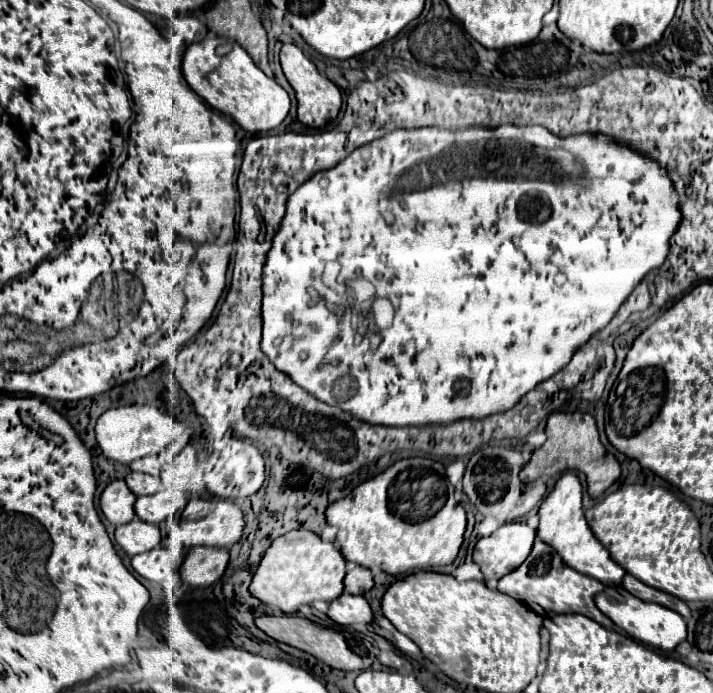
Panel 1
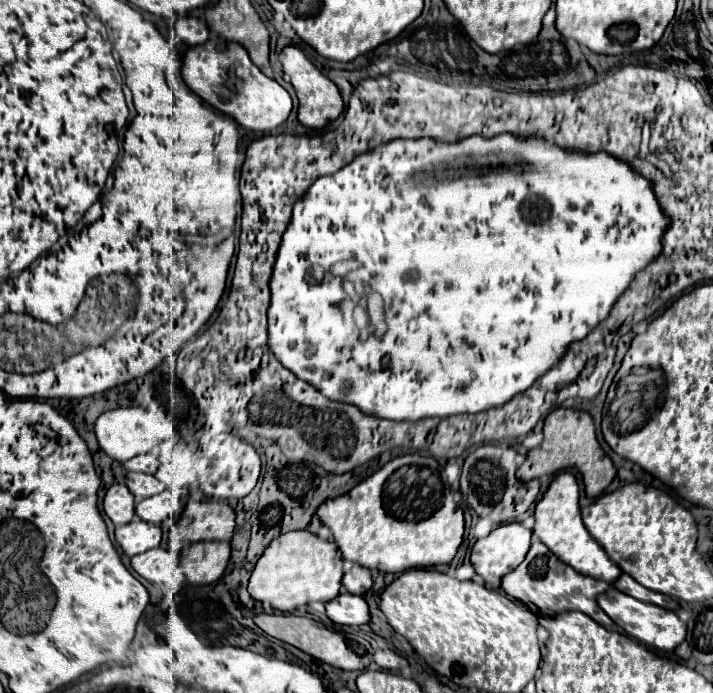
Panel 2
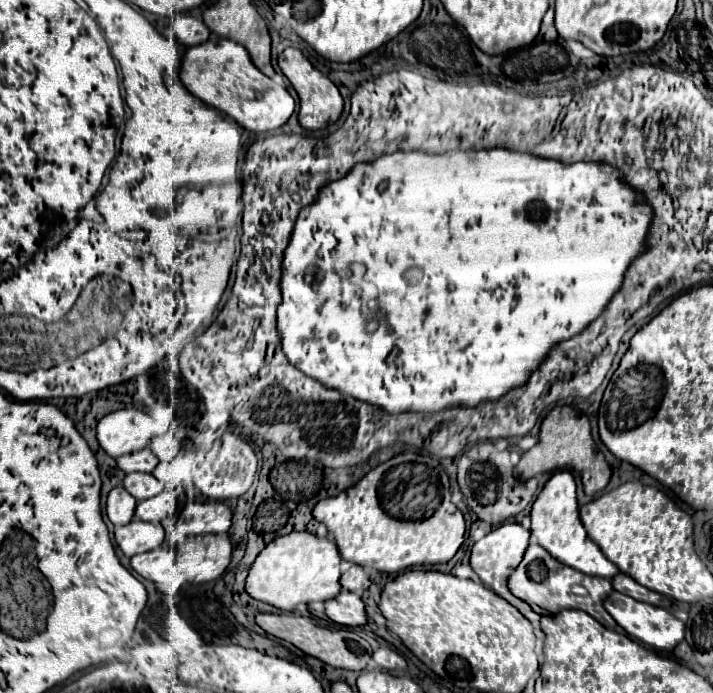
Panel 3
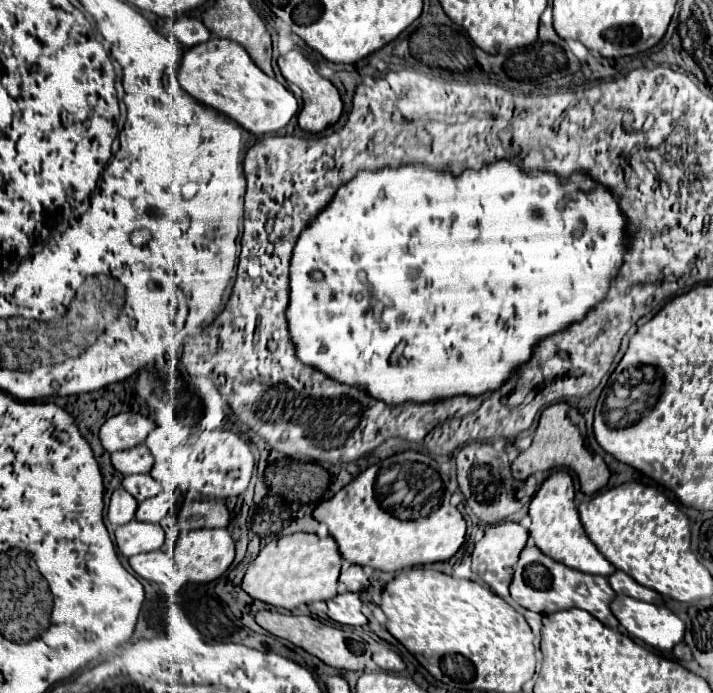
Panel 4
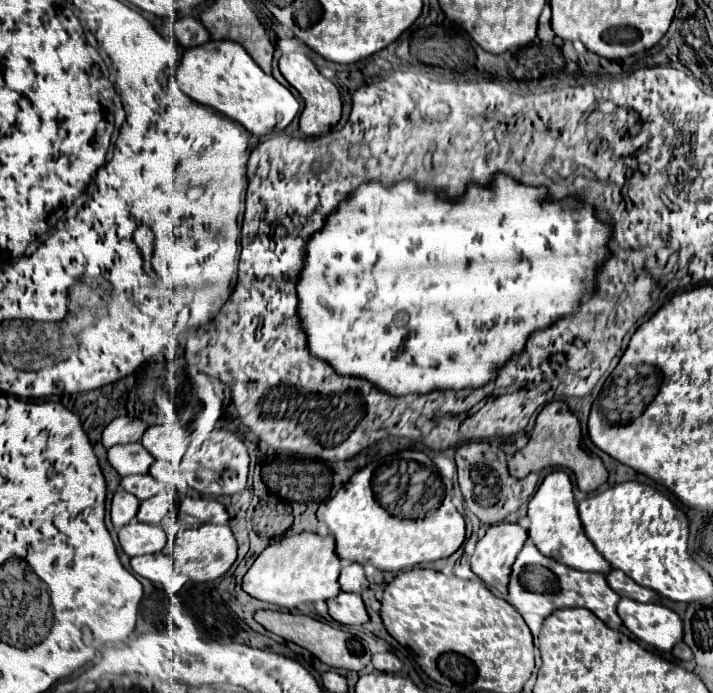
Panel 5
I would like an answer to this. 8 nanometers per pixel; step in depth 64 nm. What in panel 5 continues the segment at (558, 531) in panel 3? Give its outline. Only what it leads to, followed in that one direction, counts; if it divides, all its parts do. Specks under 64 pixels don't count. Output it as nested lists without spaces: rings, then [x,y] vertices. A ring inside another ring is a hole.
[[[556,470],[544,478],[544,482],[538,486],[536,494],[532,496],[528,504],[528,518],[530,518],[530,528],[528,528],[530,540],[536,544],[536,548],[544,556],[560,564],[566,564],[574,570],[582,570],[582,572],[608,574],[612,570],[608,560],[600,556],[600,552],[594,548],[594,544],[584,534],[582,522],[578,518],[578,506],[572,494],[572,482],[566,472]]]

